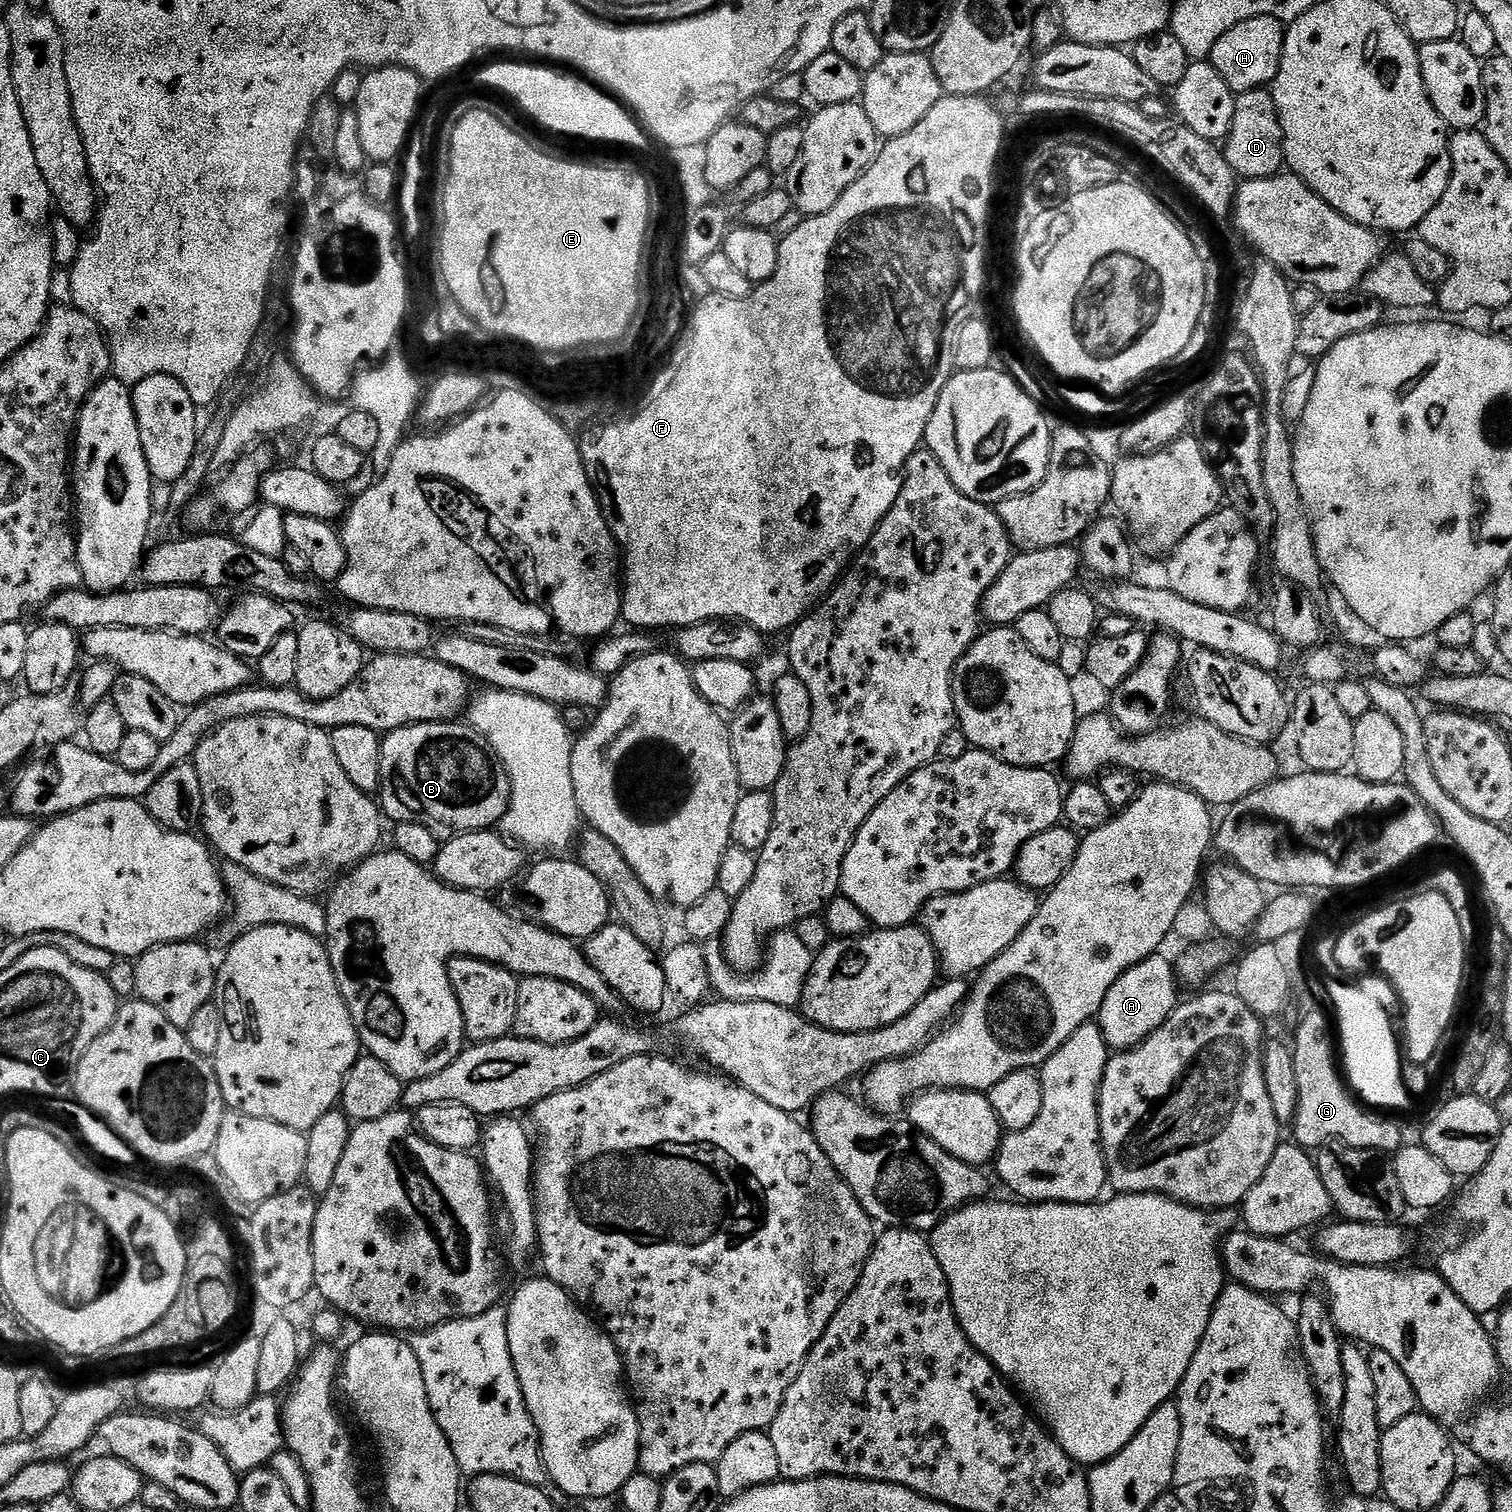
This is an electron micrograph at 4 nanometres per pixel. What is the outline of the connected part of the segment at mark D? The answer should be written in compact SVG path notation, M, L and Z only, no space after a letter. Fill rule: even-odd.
M1255 88L1237 95L1234 122L1223 141L1222 149L1237 177L1244 180L1274 176L1285 167L1284 135L1276 113L1276 103L1268 88Z

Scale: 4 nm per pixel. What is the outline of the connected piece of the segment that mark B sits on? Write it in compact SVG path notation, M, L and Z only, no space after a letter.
M467 723L411 724L387 733L380 741L378 803L392 822L418 822L429 826L444 823L457 832L492 830L503 821L508 808L508 776L498 767L479 732Z

